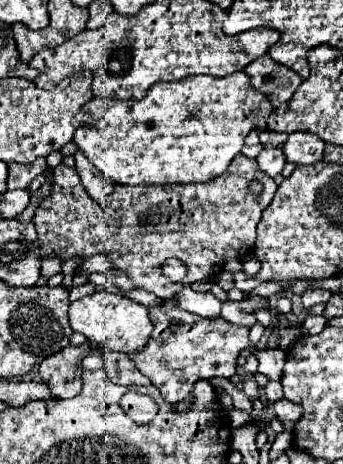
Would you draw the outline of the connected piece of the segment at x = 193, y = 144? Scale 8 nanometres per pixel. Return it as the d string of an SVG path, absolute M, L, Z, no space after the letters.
M238 71L234 75L226 75L222 79L218 77L210 77L210 75L194 75L190 79L182 79L178 83L154 83L154 87L150 87L150 91L146 93L144 99L102 99L102 97L94 97L92 101L88 101L82 109L88 111L90 115L94 115L94 125L90 127L78 127L74 133L74 143L88 155L88 159L102 171L106 173L114 183L122 183L122 185L162 185L162 183L198 183L198 181L208 181L212 177L218 177L226 171L226 167L230 165L230 161L240 153L246 135L254 129L256 117L252 117L252 113L256 113L260 109L262 99L266 99L260 91L256 91L250 83L250 77L246 71Z

